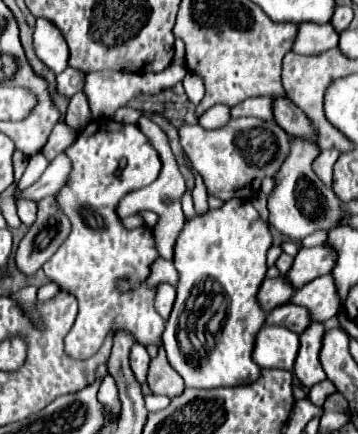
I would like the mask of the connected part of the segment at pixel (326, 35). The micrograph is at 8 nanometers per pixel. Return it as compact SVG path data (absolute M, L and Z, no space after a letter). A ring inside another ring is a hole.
M302 23L292 51L310 55L310 53L322 53L326 49L334 49L334 47L338 47L338 33L330 23L324 23L324 25Z

